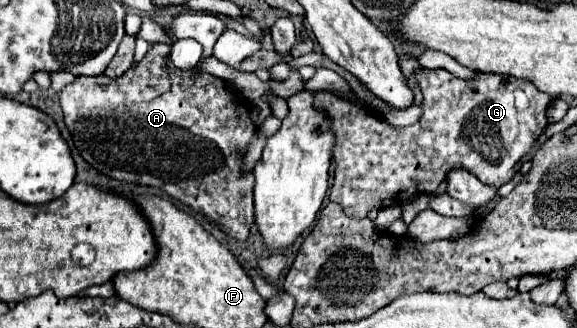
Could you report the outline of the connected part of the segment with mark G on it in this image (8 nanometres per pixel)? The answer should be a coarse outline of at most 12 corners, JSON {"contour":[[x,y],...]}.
{"contour":[[482,72],[414,74],[412,128],[338,100],[330,200],[352,218],[436,190],[500,188],[550,96]]}

